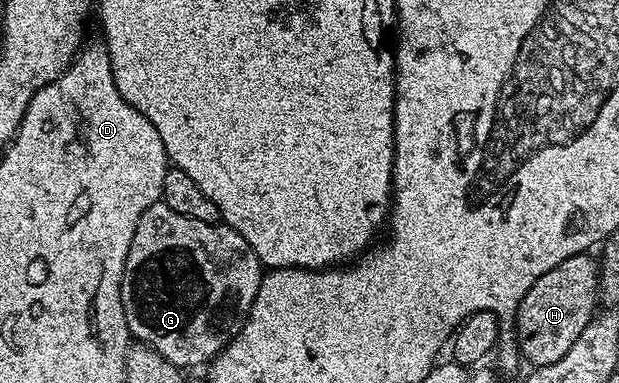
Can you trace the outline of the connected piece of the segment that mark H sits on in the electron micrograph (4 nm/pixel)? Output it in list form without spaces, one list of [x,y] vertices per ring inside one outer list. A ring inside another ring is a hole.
[[[590,254],[574,255],[561,265],[553,265],[549,273],[533,281],[533,289],[525,293],[516,313],[516,337],[519,354],[535,367],[553,365],[569,353],[569,345],[585,333],[600,306],[599,265]],[[596,306],[596,307],[595,307]]]

